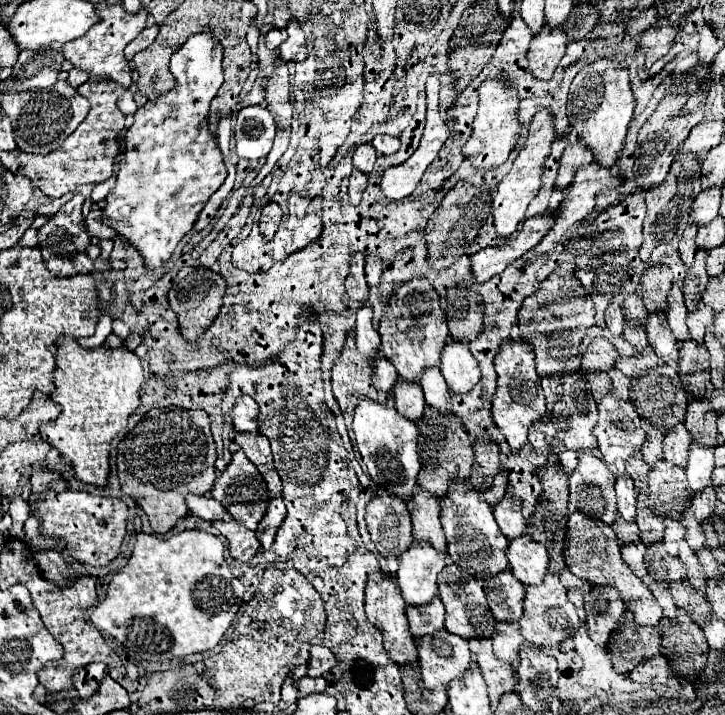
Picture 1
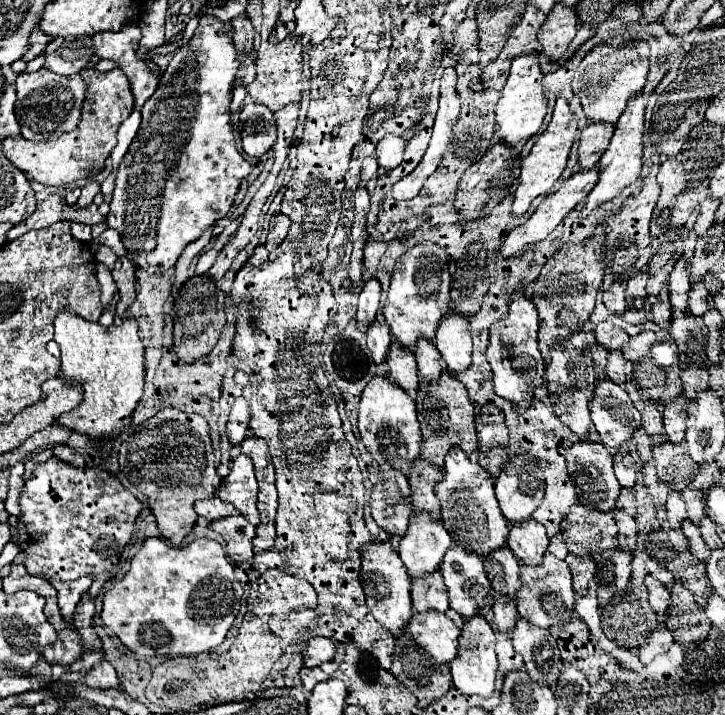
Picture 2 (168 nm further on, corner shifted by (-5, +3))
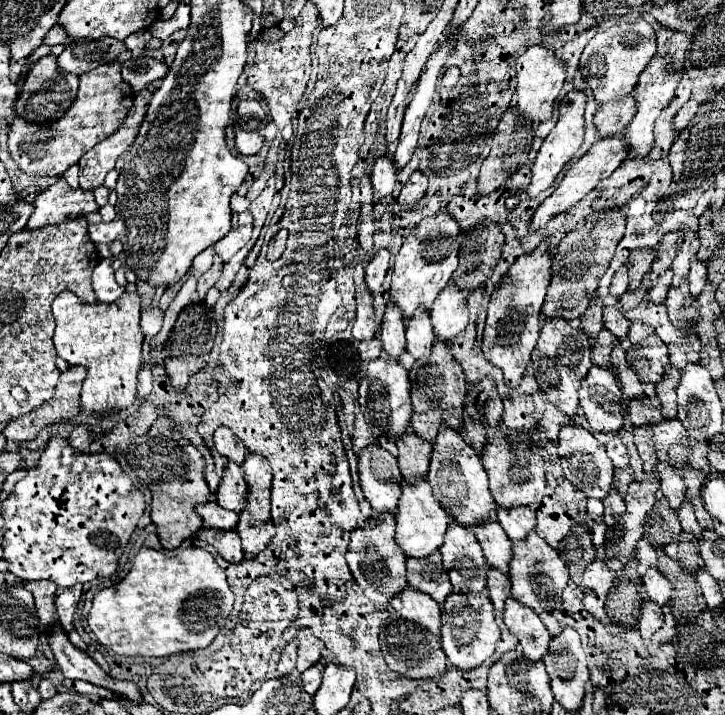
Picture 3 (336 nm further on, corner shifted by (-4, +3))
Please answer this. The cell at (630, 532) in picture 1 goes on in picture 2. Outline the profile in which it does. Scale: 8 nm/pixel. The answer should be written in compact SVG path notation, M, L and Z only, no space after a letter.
M621 488L621 496L617 500L617 510L623 510L627 512L629 516L635 518L635 498L633 498L633 492L627 490L627 488Z

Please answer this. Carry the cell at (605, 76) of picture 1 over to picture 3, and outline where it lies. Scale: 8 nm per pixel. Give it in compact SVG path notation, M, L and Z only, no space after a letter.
M646 20L618 22L606 32L596 34L588 42L580 58L580 72L586 84L592 88L596 104L628 96L634 90L634 84L638 84L638 76L642 74L654 52L656 52L656 32Z

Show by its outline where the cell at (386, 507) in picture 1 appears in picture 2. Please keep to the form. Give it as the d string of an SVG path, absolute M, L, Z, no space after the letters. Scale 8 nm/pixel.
M397 470L383 472L381 476L371 492L371 516L389 536L403 536L413 516L409 482Z

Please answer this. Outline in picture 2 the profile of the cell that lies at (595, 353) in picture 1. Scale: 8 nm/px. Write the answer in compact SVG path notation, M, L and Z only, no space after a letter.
M603 322L595 328L595 340L599 346L603 346L607 352L611 350L623 350L629 344L629 336L623 328L617 328L609 322Z

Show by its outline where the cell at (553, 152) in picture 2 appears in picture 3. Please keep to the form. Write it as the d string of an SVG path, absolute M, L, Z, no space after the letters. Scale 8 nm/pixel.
M570 90L562 102L560 102L560 118L556 122L556 126L552 128L552 132L548 134L548 138L544 140L540 152L538 152L538 158L536 158L536 164L532 168L532 182L528 186L528 196L538 196L540 192L548 190L556 176L560 174L560 170L574 158L576 150L582 146L584 142L584 108L586 108L586 94L580 92L580 90Z

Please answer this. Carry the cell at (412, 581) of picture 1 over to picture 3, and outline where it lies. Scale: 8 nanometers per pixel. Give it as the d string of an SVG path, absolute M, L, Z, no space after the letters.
M428 480L402 486L402 496L396 508L396 542L406 556L422 558L436 552L442 546L448 522L450 522L448 512L434 498Z

